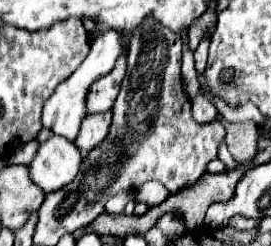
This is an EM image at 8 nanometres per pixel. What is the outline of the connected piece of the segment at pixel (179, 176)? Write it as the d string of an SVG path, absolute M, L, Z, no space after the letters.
M148 16L148 18L144 18L144 24L140 24L140 28L136 28L132 34L128 34L128 38L130 38L130 40L128 40L128 70L126 70L126 76L124 76L124 80L122 80L122 88L120 88L120 94L118 94L118 98L116 98L116 104L114 104L114 108L112 108L112 114L114 114L114 116L112 116L110 132L108 132L108 136L104 138L104 142L102 142L98 148L94 148L94 150L82 160L82 166L80 166L76 178L74 178L68 186L64 186L64 188L60 188L60 190L50 192L50 194L44 196L44 202L42 202L40 212L38 212L38 226L36 226L36 230L78 230L78 228L90 224L100 212L104 212L106 200L110 200L110 198L116 196L118 192L134 192L134 190L138 190L138 188L140 188L144 182L148 182L148 180L160 180L170 192L178 192L180 188L186 188L186 186L196 184L196 180L206 172L206 164L208 164L210 160L218 158L218 144L220 144L220 140L226 136L226 130L224 130L224 126L222 126L218 120L212 120L212 122L206 122L206 124L198 124L198 122L194 122L194 118L192 118L192 104L190 104L188 94L184 92L184 84L182 84L182 76L180 76L180 66L182 66L182 40L180 40L180 36L178 36L176 32L172 32L170 28L162 26L160 22L152 20L152 16Z

